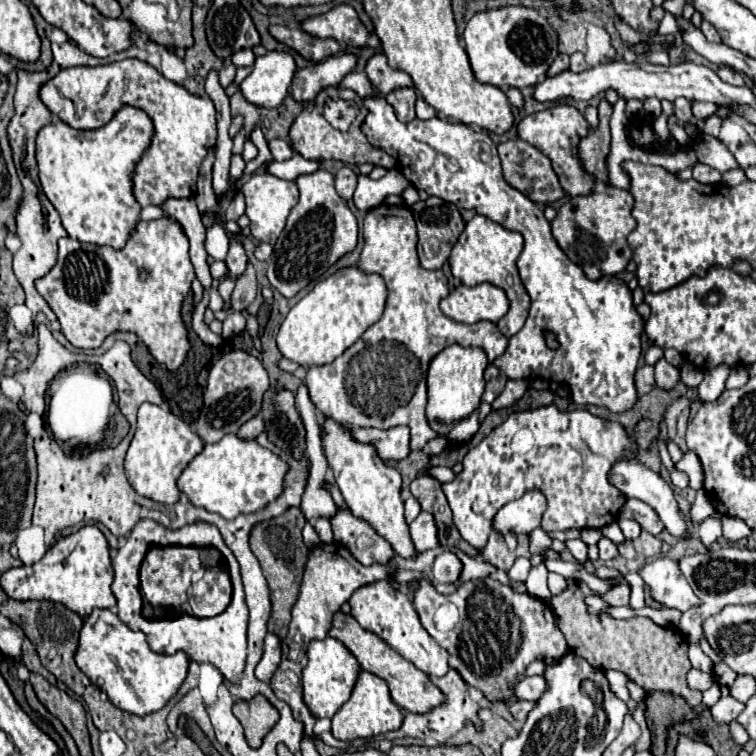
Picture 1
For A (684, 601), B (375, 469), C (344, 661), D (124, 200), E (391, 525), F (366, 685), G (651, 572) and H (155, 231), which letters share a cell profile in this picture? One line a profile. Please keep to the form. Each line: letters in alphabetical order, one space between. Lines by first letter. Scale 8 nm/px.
A G
B E
C
D
F
H

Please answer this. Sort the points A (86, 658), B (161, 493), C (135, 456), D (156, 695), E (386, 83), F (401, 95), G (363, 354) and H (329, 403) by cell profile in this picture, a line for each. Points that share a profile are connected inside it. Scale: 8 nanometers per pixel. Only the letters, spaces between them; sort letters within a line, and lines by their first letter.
A D
B C
E
F
G H

